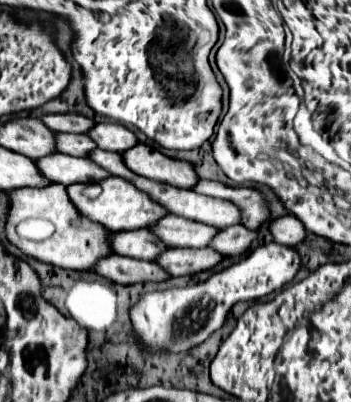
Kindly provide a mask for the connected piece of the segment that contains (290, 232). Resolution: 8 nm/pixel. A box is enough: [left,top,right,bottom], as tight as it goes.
[268,215,304,245]

